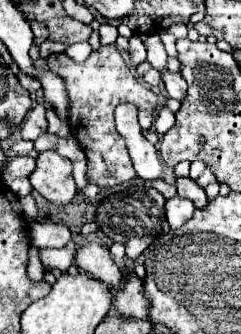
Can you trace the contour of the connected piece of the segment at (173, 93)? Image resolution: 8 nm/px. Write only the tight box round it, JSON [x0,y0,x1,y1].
[162,71,186,101]

